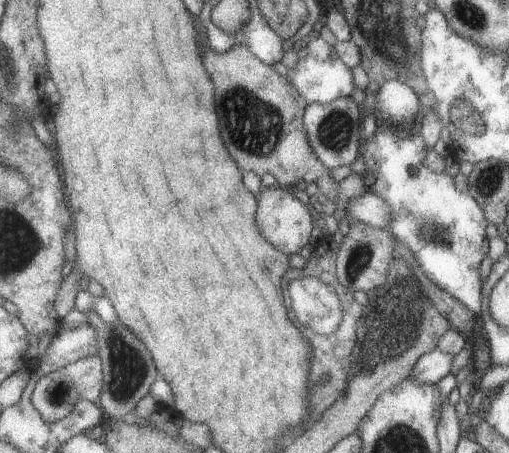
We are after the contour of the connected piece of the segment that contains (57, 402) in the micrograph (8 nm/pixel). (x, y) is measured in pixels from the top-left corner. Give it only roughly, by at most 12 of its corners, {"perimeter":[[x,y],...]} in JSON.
{"perimeter":[[88,356],[38,379],[31,398],[54,423],[80,400],[101,399],[102,358]]}

